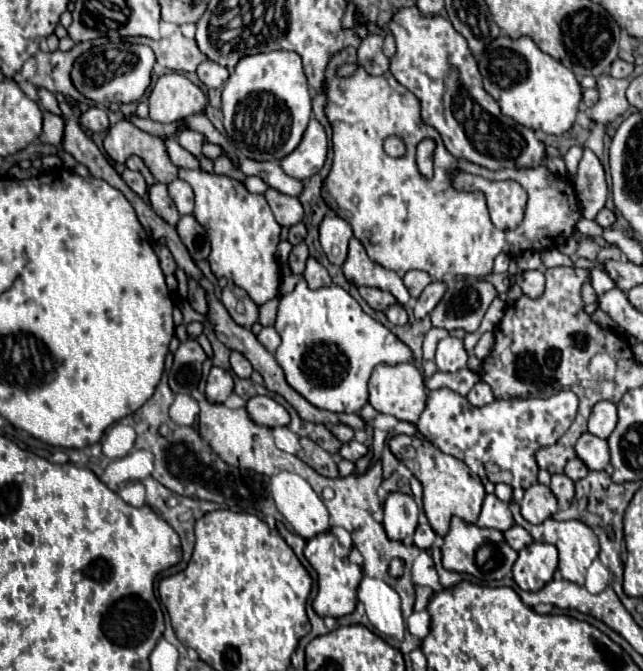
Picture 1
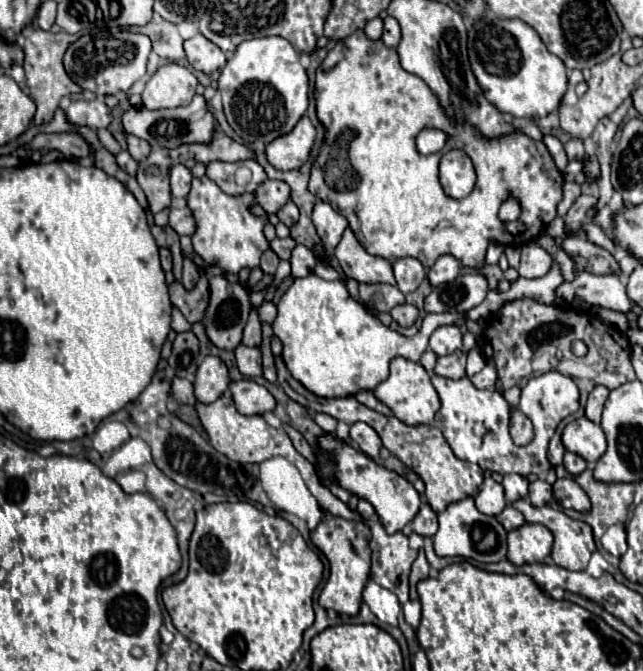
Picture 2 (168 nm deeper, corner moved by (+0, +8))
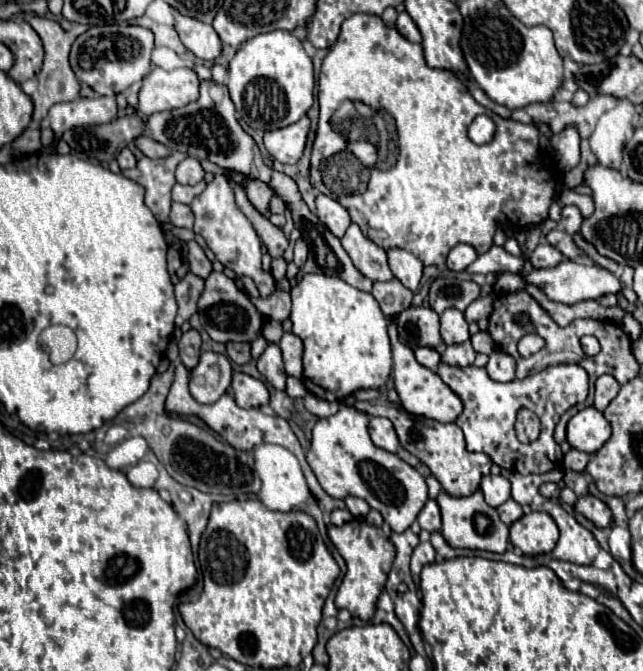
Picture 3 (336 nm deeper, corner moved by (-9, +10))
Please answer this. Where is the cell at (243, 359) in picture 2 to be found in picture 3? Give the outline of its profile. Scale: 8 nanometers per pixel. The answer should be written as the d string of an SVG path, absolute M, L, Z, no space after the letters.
M273 343L267 345L267 349L263 351L263 355L257 361L257 369L275 389L285 391L287 373L283 369L283 355L281 355L279 345L273 345Z

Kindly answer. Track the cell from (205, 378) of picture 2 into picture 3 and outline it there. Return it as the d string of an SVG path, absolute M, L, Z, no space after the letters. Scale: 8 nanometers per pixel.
M203 351L199 365L191 369L189 391L197 403L215 403L231 385L231 361L225 355Z

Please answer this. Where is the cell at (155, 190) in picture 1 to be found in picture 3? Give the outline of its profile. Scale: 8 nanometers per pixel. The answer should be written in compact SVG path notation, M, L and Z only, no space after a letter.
M173 153L165 159L143 157L135 169L121 171L125 177L145 187L145 205L157 221L167 221L171 209L171 187L175 185L175 167L185 155Z

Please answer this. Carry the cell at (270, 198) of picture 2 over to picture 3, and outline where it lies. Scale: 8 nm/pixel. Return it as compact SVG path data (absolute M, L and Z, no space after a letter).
M249 179L247 185L245 185L245 193L247 193L251 205L253 205L261 215L265 215L265 207L267 207L267 203L269 203L271 197L273 197L271 189L269 189L267 185L263 185L261 181Z

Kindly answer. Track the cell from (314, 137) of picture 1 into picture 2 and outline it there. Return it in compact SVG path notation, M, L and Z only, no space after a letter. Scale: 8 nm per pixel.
M304 115L294 127L294 131L290 131L290 135L282 135L282 139L276 139L266 147L266 157L274 167L282 171L298 169L310 159L314 139L316 127Z

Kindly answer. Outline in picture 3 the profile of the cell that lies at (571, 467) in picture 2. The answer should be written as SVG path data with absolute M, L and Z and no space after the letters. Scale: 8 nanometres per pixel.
M569 449L565 453L565 459L563 459L563 467L565 469L571 469L571 471L583 471L585 465L589 461L589 455L583 453L583 451L577 451L577 449Z

